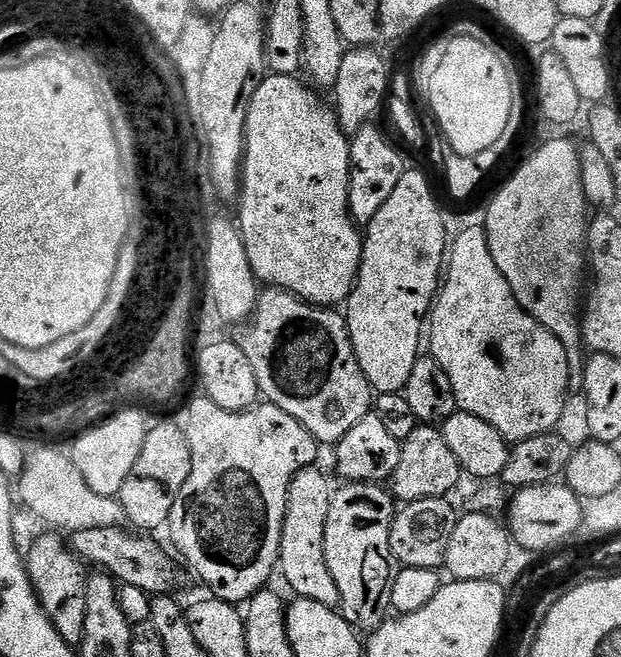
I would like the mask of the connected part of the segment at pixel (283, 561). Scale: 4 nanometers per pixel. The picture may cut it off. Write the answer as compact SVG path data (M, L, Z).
M316 466L302 469L292 479L286 502L286 518L282 526L278 572L284 575L285 582L296 591L295 595L299 599L336 606L339 605L340 595L334 586L334 578L330 578L330 570L326 570L324 557L326 514L330 514L331 501L330 487Z

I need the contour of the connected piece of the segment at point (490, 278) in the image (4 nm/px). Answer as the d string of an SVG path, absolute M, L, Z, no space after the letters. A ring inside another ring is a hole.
M483 227L464 228L457 236L455 233L454 239L451 241L450 251L446 256L446 271L442 277L440 291L436 294L436 303L432 305L430 319L426 324L426 344L427 347L428 344L432 347L430 349L432 359L438 362L438 366L442 366L446 378L450 378L452 389L456 395L457 409L461 412L474 414L483 420L488 420L490 426L494 426L494 430L498 430L498 434L502 434L504 440L519 442L526 438L534 438L535 436L551 433L555 429L552 427L555 426L556 420L563 418L564 399L568 396L568 380L570 381L568 359L566 358L564 344L558 342L554 338L554 334L544 331L544 327L521 306L518 298L514 298L514 290L510 290L510 282L506 282L502 270L498 270L498 266L494 262L492 251L488 249L488 233Z

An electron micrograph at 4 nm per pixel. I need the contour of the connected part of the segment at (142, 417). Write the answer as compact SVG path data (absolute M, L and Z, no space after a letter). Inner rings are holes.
M131 407L125 412L120 410L109 415L103 422L87 429L83 433L84 437L73 446L72 452L70 451L71 462L78 474L82 474L86 486L90 486L90 490L94 490L94 494L99 496L119 497L122 482L130 478L134 462L138 462L138 454L142 454L144 440L148 436L149 413L139 407Z

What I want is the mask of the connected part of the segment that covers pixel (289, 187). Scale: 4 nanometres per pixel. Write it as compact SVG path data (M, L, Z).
M265 75L264 80L258 86L258 94L250 104L248 121L246 122L246 146L244 147L244 170L240 181L240 220L238 227L240 237L244 240L246 254L250 258L250 266L254 270L257 281L261 285L271 286L290 292L300 300L308 304L315 304L322 308L331 309L340 306L347 301L352 294L352 287L356 284L356 276L360 273L360 259L364 253L364 242L361 229L353 220L348 209L348 191L350 190L350 136L340 129L340 123L336 117L335 107L323 100L319 91L307 88L296 76Z

